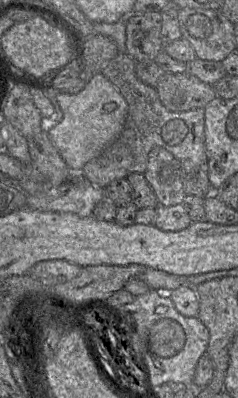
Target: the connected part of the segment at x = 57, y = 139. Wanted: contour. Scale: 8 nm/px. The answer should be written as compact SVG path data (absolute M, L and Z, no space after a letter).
M101 72L89 74L85 87L78 93L63 91L56 96L63 112L62 120L48 131L50 141L73 173L98 157L121 134L127 112L126 100Z

